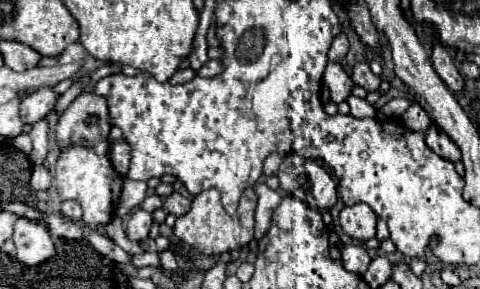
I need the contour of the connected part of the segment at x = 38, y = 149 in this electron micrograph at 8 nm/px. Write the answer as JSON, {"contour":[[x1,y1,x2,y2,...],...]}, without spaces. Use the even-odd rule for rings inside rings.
{"contour":[[46,118,38,120,32,126,30,138,34,144,34,150,30,152,30,160,38,166,38,164,42,164,42,160,46,158,46,152,48,152,48,120]]}

